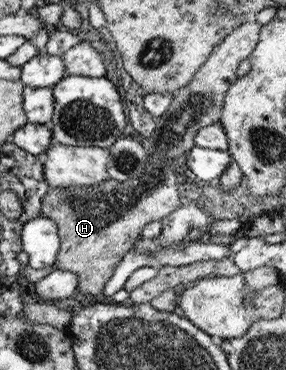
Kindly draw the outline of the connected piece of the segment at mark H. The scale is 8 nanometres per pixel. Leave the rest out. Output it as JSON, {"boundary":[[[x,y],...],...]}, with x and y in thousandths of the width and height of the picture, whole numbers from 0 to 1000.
{"boundary":[[[874,49],[867,59],[839,62],[727,154],[706,184],[678,205],[664,230],[650,230],[605,257],[594,286],[566,316],[552,319],[545,349],[524,368],[538,411],[514,419],[514,451],[497,476],[458,481],[434,495],[406,492],[381,481],[353,497],[329,503],[276,503],[273,508],[189,508],[164,519],[143,541],[143,573],[196,600],[206,630],[206,681],[185,714],[203,730],[255,735],[269,746],[269,784],[280,795],[343,800],[371,778],[374,762],[406,730],[409,716],[430,703],[437,686],[486,649],[497,616],[538,595],[566,595],[629,554],[640,505],[629,473],[612,462],[619,449],[608,430],[636,416],[654,416],[682,392],[678,365],[703,346],[766,332],[780,276],[804,230],[829,214],[832,173],[853,157],[871,157],[906,111],[906,92],[920,68]]]}

